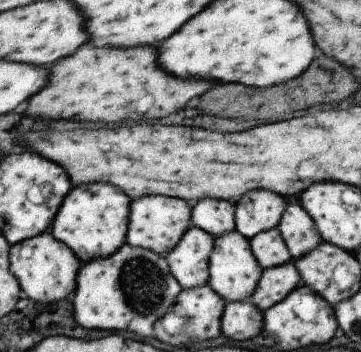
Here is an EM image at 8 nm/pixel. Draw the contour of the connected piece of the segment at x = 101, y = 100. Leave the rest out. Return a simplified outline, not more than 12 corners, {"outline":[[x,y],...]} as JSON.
{"outline":[[153,47],[61,59],[27,115],[165,117],[214,85],[183,81]]}

